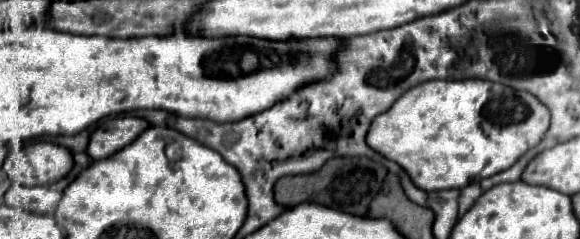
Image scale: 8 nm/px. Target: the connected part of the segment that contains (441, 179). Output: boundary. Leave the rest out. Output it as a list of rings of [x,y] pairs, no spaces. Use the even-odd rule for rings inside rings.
[[[430,80],[406,90],[384,114],[374,118],[366,134],[366,144],[380,156],[400,164],[412,182],[426,190],[464,188],[472,182],[508,170],[524,152],[542,140],[550,126],[550,112],[532,94],[506,88],[488,80]]]

